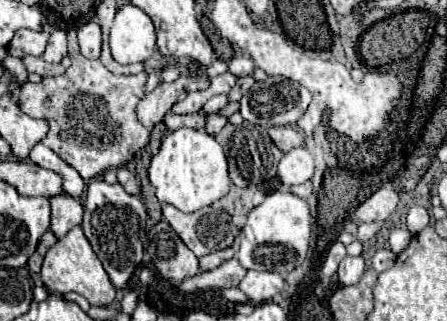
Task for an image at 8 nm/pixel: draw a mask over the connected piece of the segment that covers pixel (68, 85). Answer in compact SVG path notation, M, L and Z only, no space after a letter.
M73 29L69 31L69 55L73 65L63 75L43 77L41 83L23 83L17 105L29 117L49 121L47 139L41 143L89 181L107 169L127 165L149 143L149 129L135 117L135 107L145 97L147 73L119 77L107 71L101 59L81 57Z

